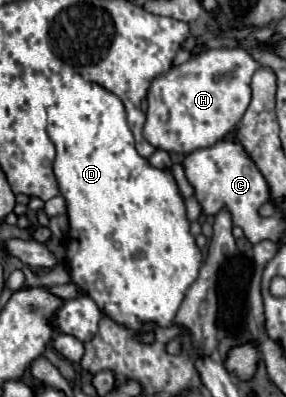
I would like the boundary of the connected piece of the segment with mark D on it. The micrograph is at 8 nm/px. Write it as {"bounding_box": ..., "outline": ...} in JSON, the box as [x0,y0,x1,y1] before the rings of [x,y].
{"bounding_box":[47,74,201,332],"outline":[[[71,74],[65,78],[63,82],[63,90],[61,90],[61,98],[59,98],[59,108],[57,110],[47,110],[47,134],[53,140],[55,148],[57,148],[57,158],[55,158],[55,176],[61,188],[63,198],[67,200],[67,208],[69,208],[69,230],[67,230],[67,260],[69,260],[69,270],[71,270],[71,278],[73,282],[81,288],[81,292],[85,292],[87,296],[91,296],[99,310],[105,316],[111,316],[115,322],[139,332],[141,324],[145,322],[155,322],[159,326],[171,326],[173,318],[181,306],[181,300],[187,292],[187,288],[195,282],[199,268],[201,268],[201,250],[195,244],[195,238],[189,232],[189,222],[187,222],[187,214],[185,214],[185,202],[183,196],[179,194],[179,188],[175,184],[175,178],[169,170],[157,170],[153,168],[143,156],[137,154],[135,150],[135,140],[133,134],[127,126],[127,114],[123,108],[123,102],[109,90],[93,84],[93,82],[85,82],[79,74]]]}

